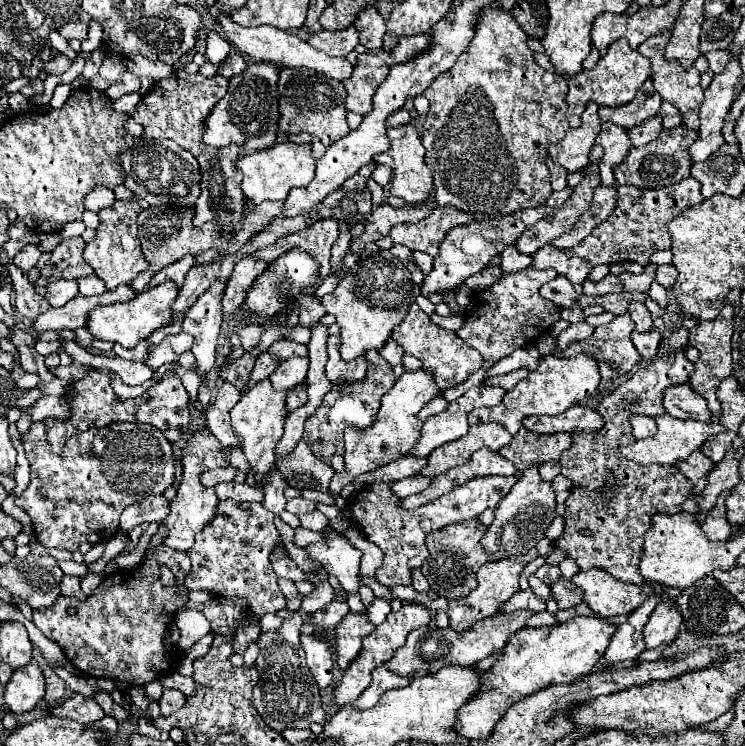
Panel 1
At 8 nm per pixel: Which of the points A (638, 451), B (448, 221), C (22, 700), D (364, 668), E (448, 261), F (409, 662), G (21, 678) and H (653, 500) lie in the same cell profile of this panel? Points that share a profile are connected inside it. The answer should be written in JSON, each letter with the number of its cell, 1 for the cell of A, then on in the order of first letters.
{"A":1,"B":2,"C":3,"D":4,"E":5,"F":6,"G":3,"H":7}

